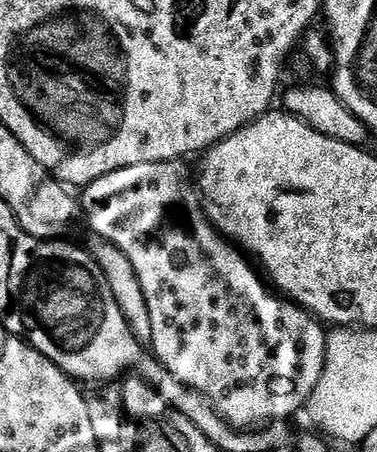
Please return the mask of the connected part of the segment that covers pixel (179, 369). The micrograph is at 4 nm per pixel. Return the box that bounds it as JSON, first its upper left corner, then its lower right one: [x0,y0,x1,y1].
[83,162,328,430]

